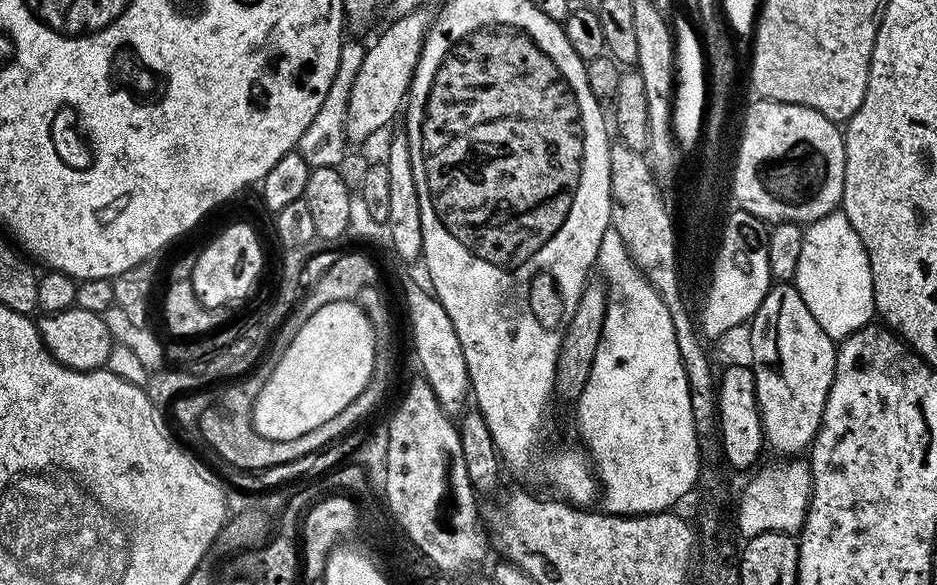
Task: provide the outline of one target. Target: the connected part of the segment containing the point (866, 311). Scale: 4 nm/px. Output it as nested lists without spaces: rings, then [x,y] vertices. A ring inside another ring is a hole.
[[[843,214],[819,220],[805,231],[794,283],[831,340],[846,341],[877,319],[872,260],[862,238]]]

